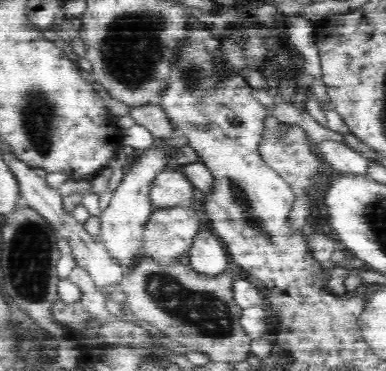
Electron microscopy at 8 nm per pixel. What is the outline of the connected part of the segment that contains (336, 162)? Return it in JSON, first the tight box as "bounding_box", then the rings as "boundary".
{"bounding_box":[312,140,368,174],"boundary":[[[320,140],[318,144],[312,142],[312,147],[314,147],[320,160],[329,167],[337,170],[350,169],[356,174],[367,174],[368,159],[362,157],[352,147],[348,147],[346,143],[336,140]]]}

